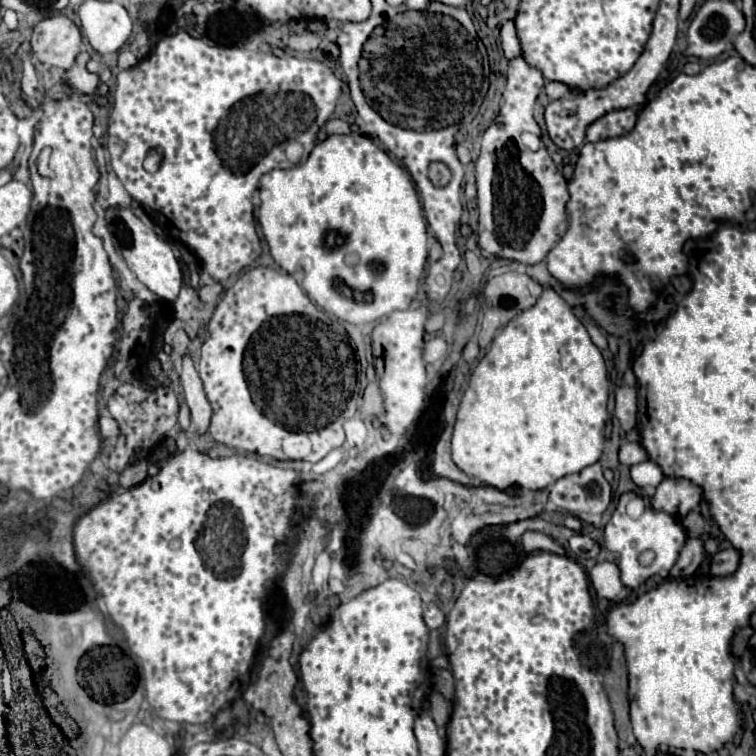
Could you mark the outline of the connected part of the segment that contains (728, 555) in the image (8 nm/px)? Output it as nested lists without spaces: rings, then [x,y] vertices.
[[[734,547],[722,549],[722,551],[718,551],[718,553],[712,557],[712,561],[710,561],[710,573],[712,573],[714,577],[730,575],[730,573],[736,571],[738,559],[740,559],[740,555],[738,555],[738,551],[736,551]]]

